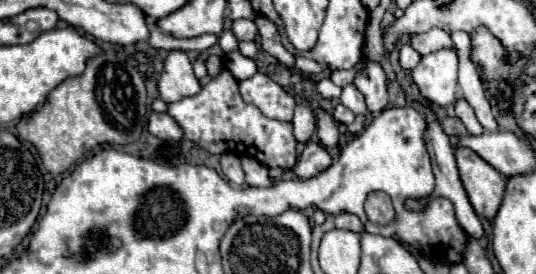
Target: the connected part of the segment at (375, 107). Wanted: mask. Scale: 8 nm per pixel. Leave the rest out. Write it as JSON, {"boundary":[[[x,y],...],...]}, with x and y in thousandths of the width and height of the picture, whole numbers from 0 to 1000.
{"boundary":[[[683,219],[683,255],[675,255],[660,307],[683,358],[683,387],[694,416],[709,416],[724,380],[724,336],[720,336],[720,277],[713,241],[705,241],[694,219]]]}

